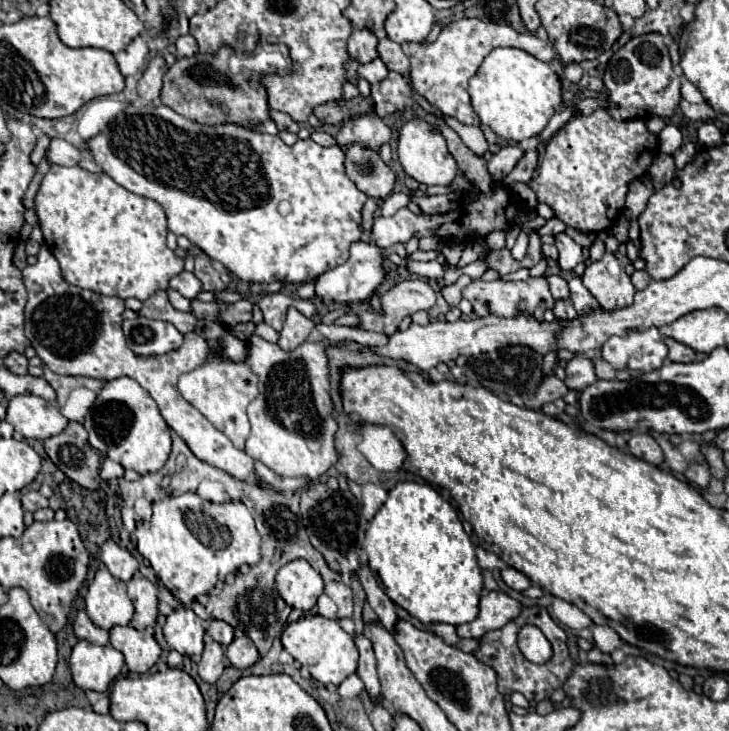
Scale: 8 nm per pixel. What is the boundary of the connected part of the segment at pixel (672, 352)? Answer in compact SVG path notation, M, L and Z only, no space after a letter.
M671 337L665 339L665 345L669 347L669 361L677 361L677 363L693 363L697 359L695 351Z

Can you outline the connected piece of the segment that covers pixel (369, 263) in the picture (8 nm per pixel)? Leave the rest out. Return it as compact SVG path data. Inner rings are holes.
M355 241L351 243L351 255L349 259L323 273L319 279L317 279L317 285L315 285L315 293L325 301L333 301L333 303L349 303L349 301L365 301L373 295L373 291L385 281L385 267L383 267L383 261L385 261L385 249L375 245L373 241Z

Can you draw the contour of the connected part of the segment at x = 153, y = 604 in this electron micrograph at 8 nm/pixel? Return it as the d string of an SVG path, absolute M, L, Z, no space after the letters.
M133 577L127 583L129 599L135 605L135 615L131 619L131 627L143 631L155 625L158 616L158 586L145 577Z

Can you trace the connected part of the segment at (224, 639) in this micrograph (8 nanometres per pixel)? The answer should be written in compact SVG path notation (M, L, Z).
M211 621L207 625L207 635L211 635L217 643L227 647L233 641L233 627L227 625L225 621Z

